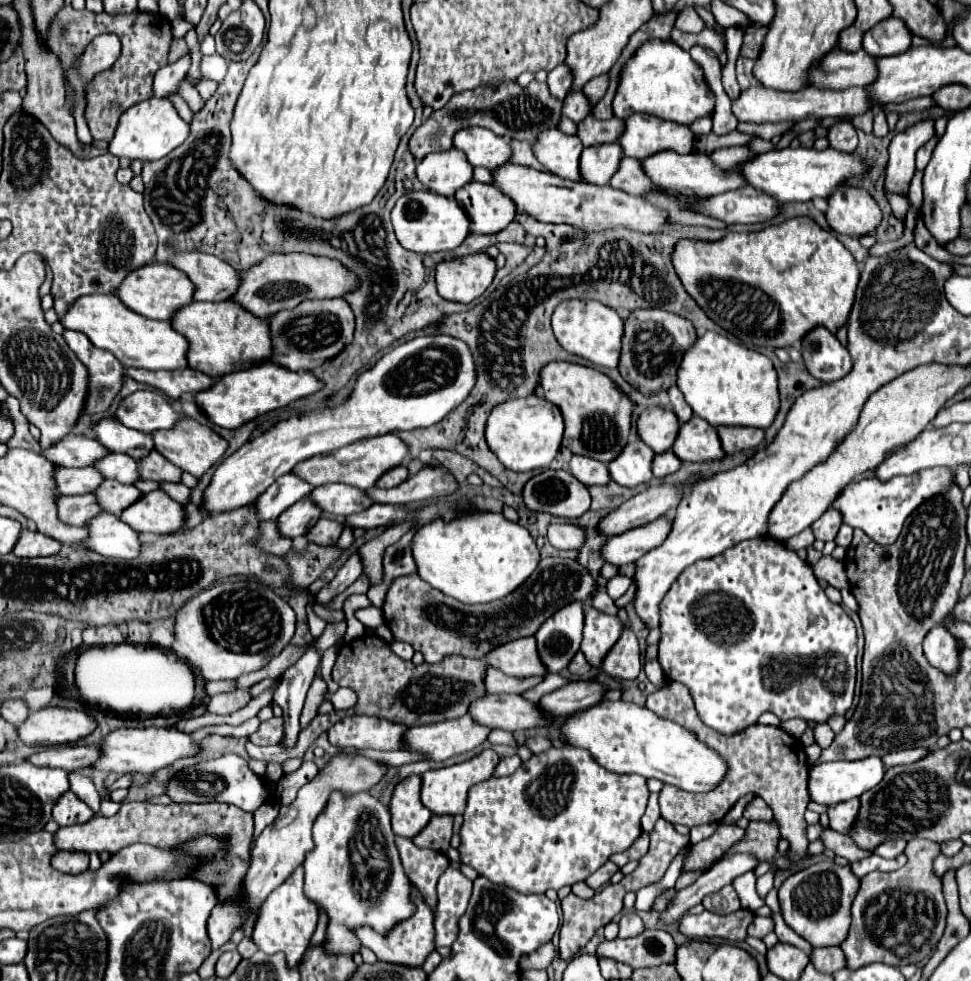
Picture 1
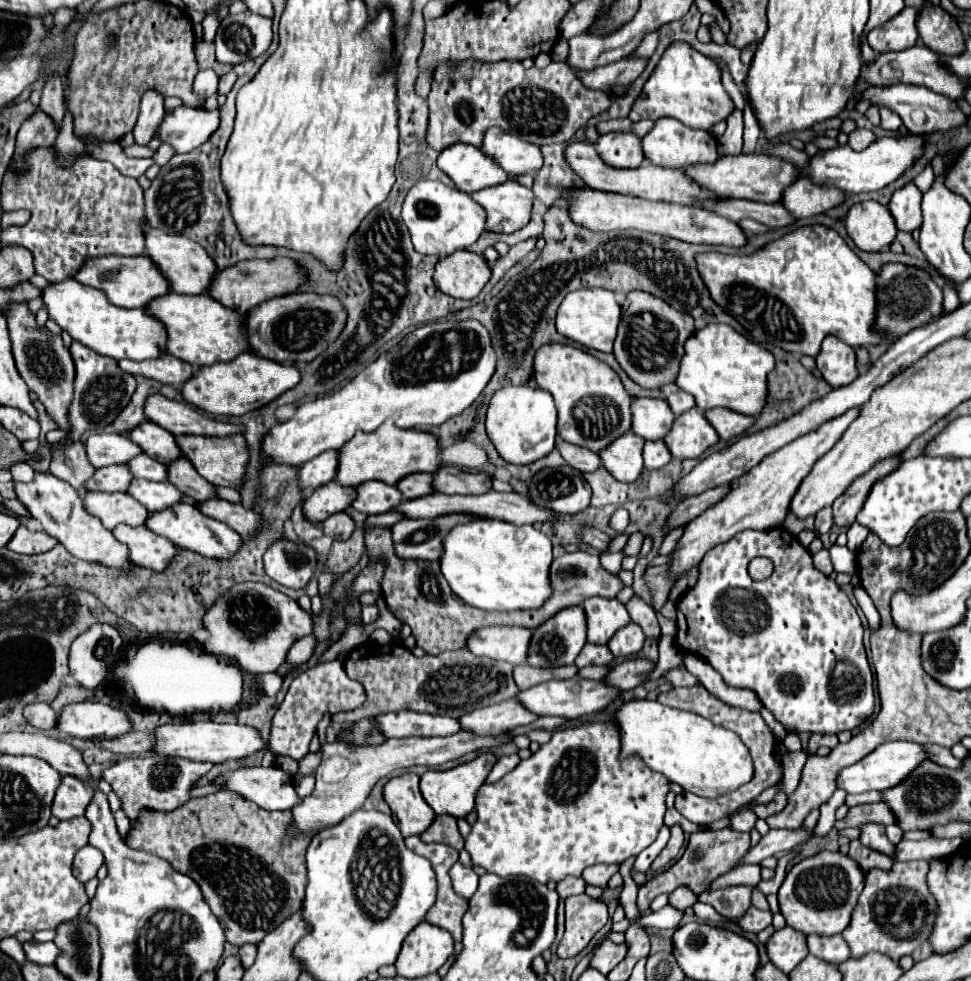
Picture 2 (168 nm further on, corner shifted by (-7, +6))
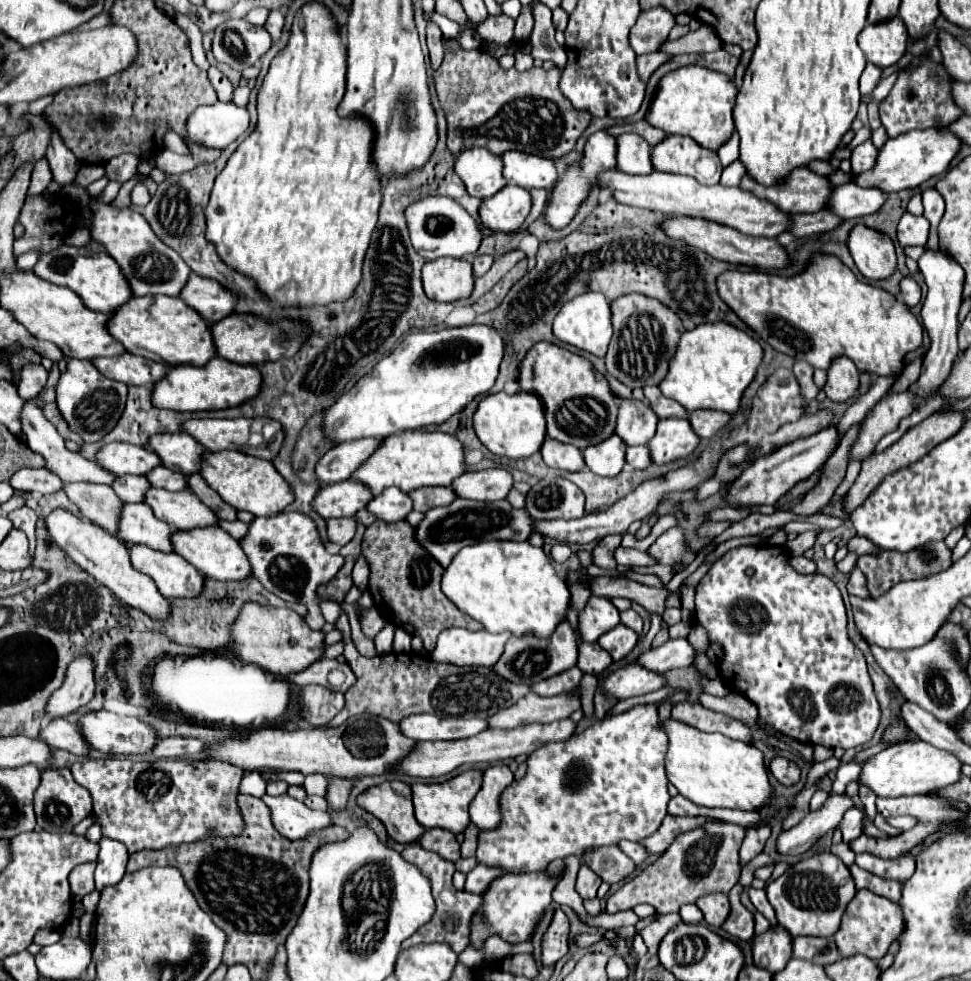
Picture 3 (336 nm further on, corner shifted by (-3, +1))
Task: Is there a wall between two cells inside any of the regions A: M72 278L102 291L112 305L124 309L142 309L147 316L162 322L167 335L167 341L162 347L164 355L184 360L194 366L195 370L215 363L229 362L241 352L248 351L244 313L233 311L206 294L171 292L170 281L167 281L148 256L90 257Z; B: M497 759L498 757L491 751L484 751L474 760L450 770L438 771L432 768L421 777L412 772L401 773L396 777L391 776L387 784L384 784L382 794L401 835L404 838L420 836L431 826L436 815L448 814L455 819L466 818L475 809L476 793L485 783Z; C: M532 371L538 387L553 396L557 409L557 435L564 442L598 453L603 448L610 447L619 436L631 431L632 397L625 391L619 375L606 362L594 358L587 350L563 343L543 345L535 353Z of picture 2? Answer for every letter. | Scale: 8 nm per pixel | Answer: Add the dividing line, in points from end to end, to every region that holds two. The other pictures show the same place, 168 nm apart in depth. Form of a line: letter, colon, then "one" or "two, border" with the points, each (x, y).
A: two, border (170, 291), (154, 298), (142, 309)
B: two, border (420, 777), (420, 794), (436, 814)
C: one

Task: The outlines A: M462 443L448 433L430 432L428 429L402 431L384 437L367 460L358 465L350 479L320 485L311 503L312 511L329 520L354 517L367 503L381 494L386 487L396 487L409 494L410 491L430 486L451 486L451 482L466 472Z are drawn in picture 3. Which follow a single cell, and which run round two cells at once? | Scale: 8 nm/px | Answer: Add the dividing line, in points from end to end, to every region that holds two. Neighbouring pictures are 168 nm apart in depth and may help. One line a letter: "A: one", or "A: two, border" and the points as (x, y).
A: two, border (350, 478), (364, 484), (374, 495)

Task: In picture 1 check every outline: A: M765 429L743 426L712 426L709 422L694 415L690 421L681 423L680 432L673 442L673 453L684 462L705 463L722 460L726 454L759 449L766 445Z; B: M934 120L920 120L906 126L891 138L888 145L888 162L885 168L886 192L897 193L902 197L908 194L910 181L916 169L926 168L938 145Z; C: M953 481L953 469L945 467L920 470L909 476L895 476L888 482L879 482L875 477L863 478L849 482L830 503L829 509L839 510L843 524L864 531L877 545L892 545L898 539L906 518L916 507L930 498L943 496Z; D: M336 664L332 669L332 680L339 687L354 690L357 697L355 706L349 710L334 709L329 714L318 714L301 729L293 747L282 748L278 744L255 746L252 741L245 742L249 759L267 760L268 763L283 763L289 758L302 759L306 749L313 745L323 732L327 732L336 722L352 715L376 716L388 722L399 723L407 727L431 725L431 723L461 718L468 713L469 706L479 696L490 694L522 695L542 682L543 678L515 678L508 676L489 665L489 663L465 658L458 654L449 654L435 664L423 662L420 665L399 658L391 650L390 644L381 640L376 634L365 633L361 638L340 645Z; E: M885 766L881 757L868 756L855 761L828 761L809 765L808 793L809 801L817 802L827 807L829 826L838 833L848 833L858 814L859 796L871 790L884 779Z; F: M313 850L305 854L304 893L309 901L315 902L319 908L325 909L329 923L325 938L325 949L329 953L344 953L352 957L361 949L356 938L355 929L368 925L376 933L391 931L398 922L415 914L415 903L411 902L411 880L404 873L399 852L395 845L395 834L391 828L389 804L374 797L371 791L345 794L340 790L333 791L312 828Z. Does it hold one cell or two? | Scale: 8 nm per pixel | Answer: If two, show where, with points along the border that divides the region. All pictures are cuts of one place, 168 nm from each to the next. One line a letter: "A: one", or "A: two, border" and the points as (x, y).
A: two, border (717, 427), (721, 448), (726, 453)
B: two, border (935, 135), (930, 137), (915, 152), (914, 165), (916, 168)
C: one
D: two, border (486, 662), (482, 683), (487, 692)
E: two, border (858, 797), (852, 797), (828, 806)
F: one

